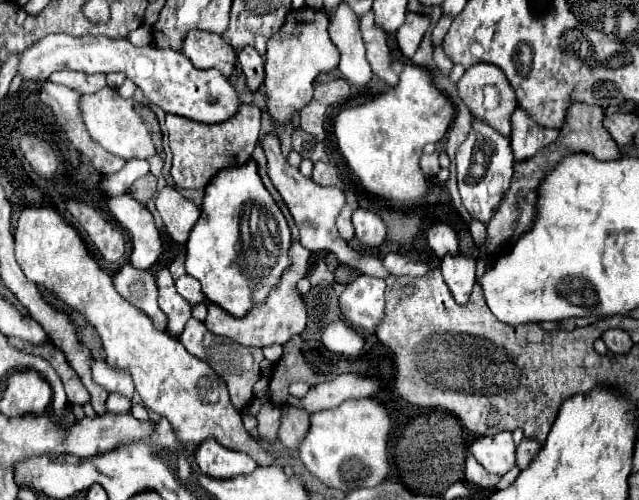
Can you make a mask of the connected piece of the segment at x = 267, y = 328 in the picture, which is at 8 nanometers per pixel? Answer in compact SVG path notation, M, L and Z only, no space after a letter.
M292 240L288 254L290 254L292 266L282 272L280 284L270 290L270 296L266 296L264 302L254 304L246 316L242 316L242 318L228 316L228 312L224 312L218 304L208 302L208 316L204 320L208 330L214 334L220 334L220 336L228 336L228 338L240 342L242 346L268 346L268 344L276 344L276 342L288 342L294 334L300 334L306 326L306 308L304 308L304 302L300 298L296 284L300 278L306 276L310 252L298 240Z

